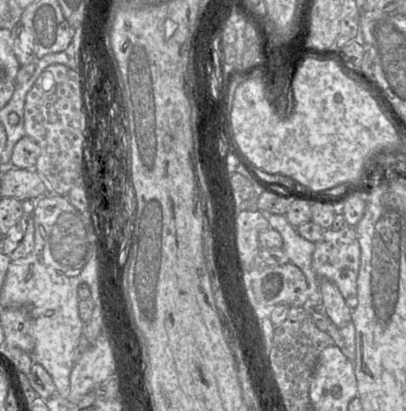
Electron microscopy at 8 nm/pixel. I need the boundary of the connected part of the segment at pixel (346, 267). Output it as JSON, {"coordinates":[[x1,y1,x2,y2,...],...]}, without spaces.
{"coordinates":[[345,225,342,229,338,231,333,231,331,229,324,230,321,239,315,243,315,250,313,253,312,268,319,278,319,287,320,287,320,280,329,280,333,282,339,289,340,293,342,294,346,304,352,310,358,304,357,278,360,267,360,254,361,254,360,244,358,241,355,227,349,225]]}

